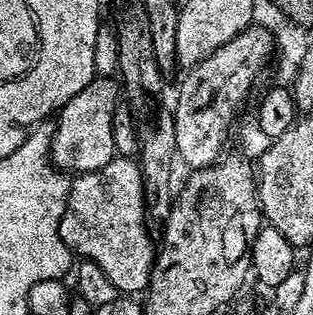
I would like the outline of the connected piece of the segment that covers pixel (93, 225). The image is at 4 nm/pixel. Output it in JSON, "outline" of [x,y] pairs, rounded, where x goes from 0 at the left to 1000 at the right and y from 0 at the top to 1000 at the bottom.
{"outline":[[[367,492],[361,508],[319,527],[319,540],[240,556],[224,578],[217,641],[192,705],[192,756],[224,784],[240,816],[307,832],[307,844],[345,870],[345,895],[358,895],[383,933],[454,933],[479,911],[498,775],[479,765],[479,737],[454,714],[463,644],[454,537],[438,505],[412,495]]]}

